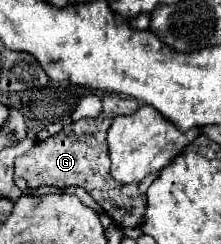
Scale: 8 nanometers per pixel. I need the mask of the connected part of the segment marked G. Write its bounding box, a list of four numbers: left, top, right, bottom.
[16,94,146,228]

